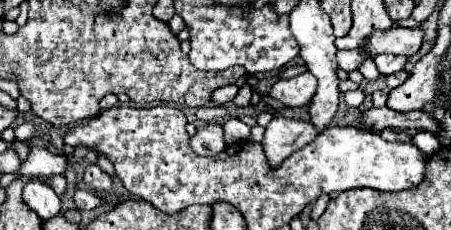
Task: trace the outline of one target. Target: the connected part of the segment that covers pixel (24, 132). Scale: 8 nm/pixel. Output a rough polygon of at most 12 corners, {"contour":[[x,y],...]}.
{"contour":[[24,121],[16,127],[16,139],[26,141],[34,137],[38,125]]}

